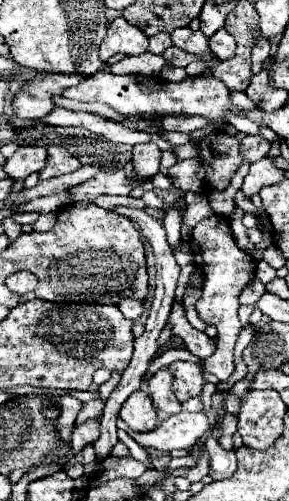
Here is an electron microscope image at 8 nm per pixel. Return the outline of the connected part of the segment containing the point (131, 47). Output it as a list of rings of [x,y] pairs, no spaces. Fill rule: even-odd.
[[[123,16],[115,18],[107,28],[107,34],[99,48],[99,56],[103,62],[107,62],[117,52],[127,56],[147,52],[147,36],[137,26],[131,26]]]

